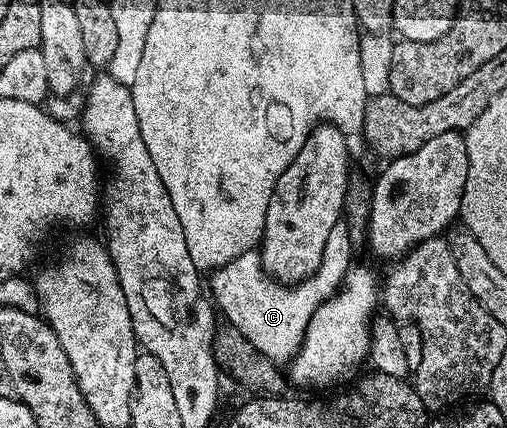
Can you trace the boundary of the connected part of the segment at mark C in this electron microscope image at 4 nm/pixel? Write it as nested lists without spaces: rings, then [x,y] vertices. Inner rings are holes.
[[[339,221],[328,233],[324,254],[316,273],[310,274],[297,284],[285,284],[272,279],[263,269],[261,254],[257,250],[242,253],[222,267],[211,272],[208,289],[211,300],[219,314],[237,331],[257,353],[275,363],[288,363],[298,352],[307,331],[308,321],[316,309],[343,286],[353,261],[350,230],[344,221]]]

